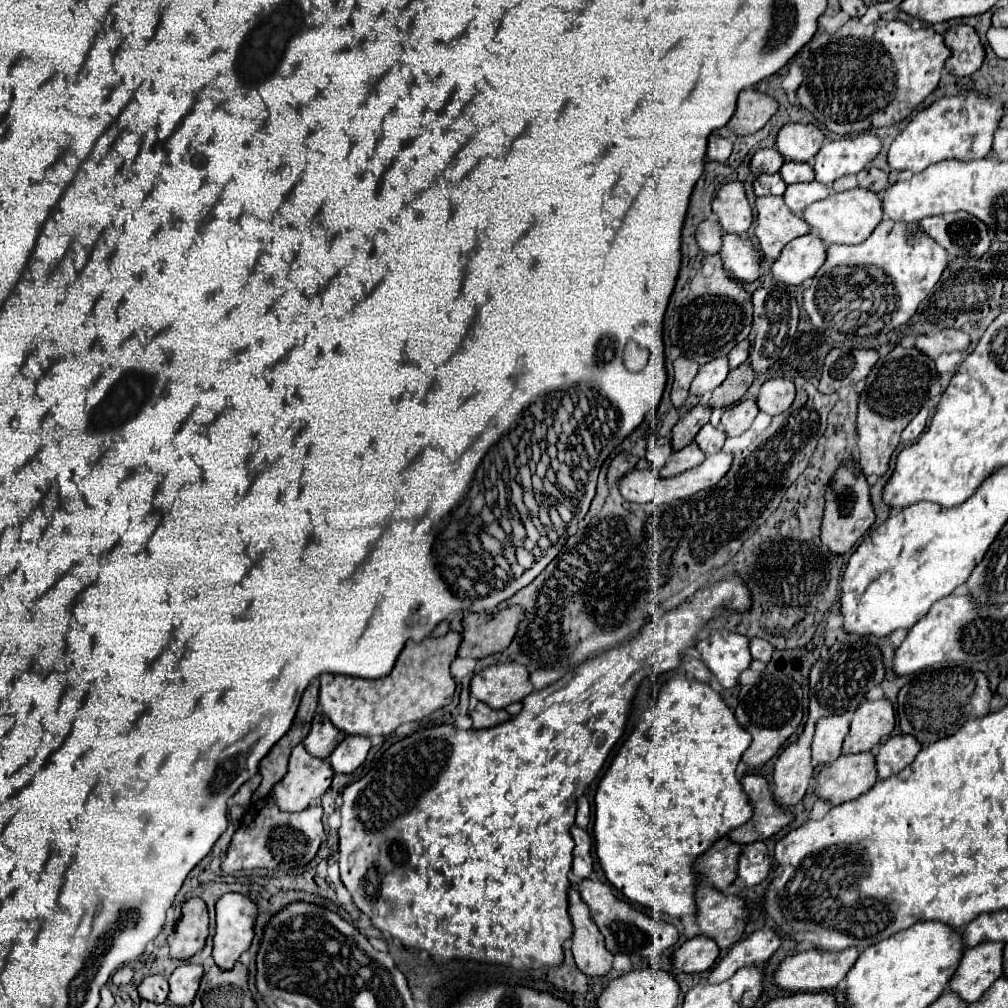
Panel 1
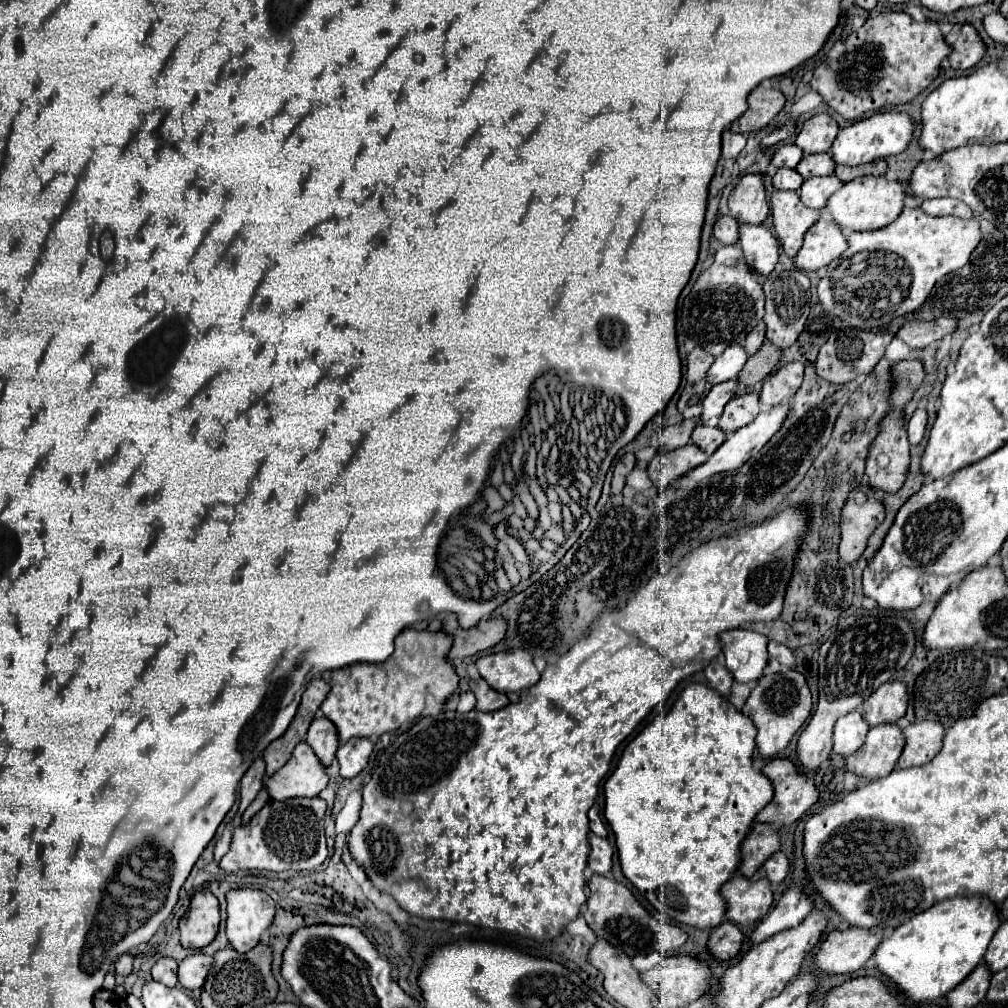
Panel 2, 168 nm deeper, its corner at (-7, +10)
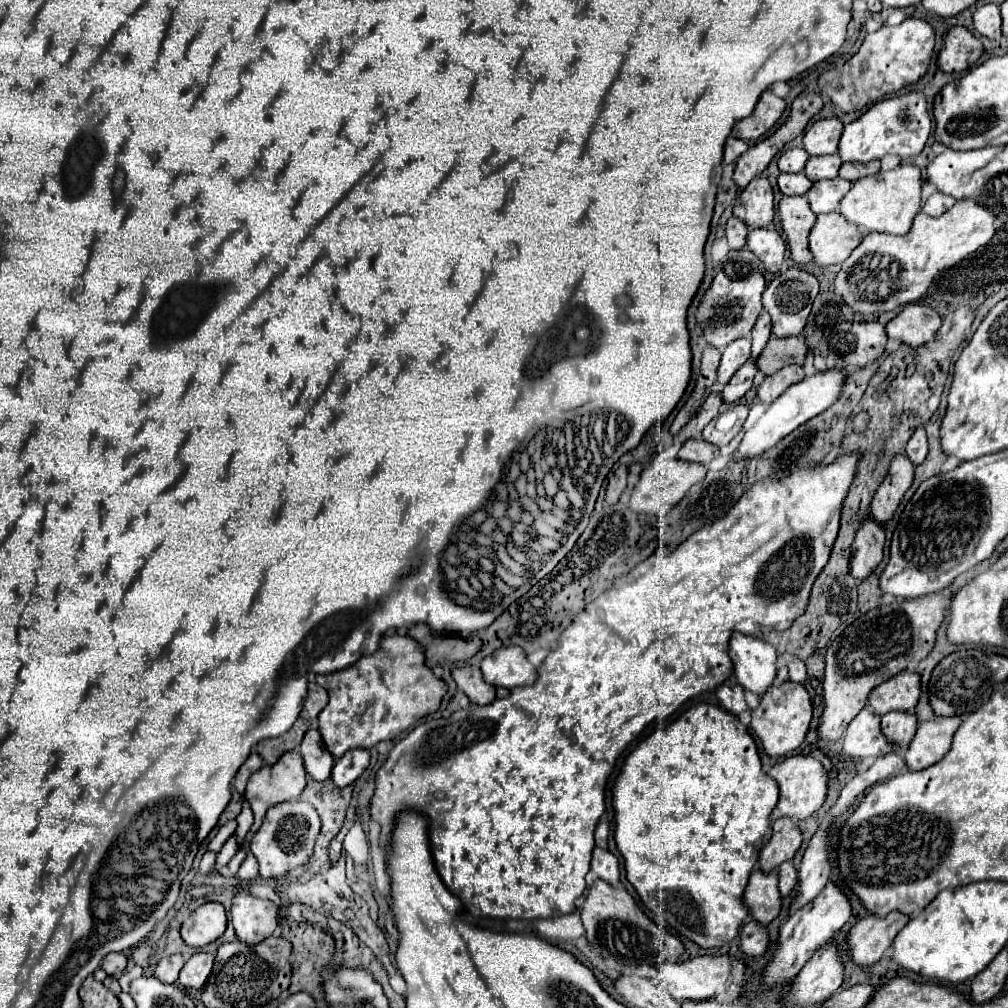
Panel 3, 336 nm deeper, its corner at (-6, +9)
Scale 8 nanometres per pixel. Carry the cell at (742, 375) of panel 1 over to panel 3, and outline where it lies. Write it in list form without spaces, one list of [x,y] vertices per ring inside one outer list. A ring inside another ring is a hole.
[[[770,338],[762,354],[756,358],[758,370],[768,376],[788,364],[804,364],[808,346],[804,338]]]

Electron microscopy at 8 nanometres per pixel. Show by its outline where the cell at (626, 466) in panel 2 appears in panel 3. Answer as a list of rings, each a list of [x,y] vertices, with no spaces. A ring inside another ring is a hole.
[[[618,466],[616,472],[612,474],[612,478],[608,480],[608,488],[606,488],[606,502],[608,504],[616,504],[626,488],[626,478],[628,478],[628,468],[626,466]]]

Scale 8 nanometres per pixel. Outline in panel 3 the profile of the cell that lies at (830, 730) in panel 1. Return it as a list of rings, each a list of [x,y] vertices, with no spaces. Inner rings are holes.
[[[864,708],[848,724],[846,734],[842,738],[842,748],[852,758],[866,758],[888,754],[892,744],[880,732],[880,716]]]

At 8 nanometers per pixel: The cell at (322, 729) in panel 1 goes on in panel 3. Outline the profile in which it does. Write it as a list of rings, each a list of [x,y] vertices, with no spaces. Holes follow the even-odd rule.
[[[310,728],[300,744],[300,754],[304,758],[304,768],[308,776],[314,780],[326,780],[330,778],[330,770],[334,766],[334,758],[324,746],[324,740],[318,732],[318,728]]]

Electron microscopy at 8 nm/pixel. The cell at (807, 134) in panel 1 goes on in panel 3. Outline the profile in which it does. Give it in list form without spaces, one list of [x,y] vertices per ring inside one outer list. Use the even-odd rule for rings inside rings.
[[[822,118],[810,124],[804,132],[804,150],[810,156],[834,154],[838,150],[838,140],[842,134],[840,118]]]

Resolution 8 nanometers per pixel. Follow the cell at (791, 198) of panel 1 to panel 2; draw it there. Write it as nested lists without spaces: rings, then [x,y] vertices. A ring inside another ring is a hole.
[[[827,175],[827,177],[813,177],[807,179],[803,183],[803,187],[799,189],[801,201],[809,207],[809,209],[823,209],[827,205],[827,199],[839,191],[843,187],[843,183],[837,179],[837,175]]]

